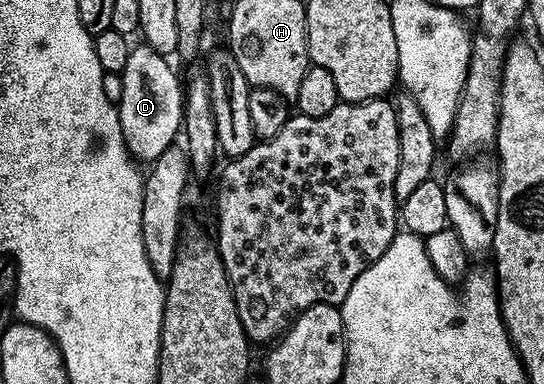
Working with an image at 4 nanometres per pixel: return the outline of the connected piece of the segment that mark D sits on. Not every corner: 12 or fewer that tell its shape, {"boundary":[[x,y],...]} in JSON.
{"boundary":[[165,54],[126,59],[122,139],[156,161],[182,129],[185,90]]}

